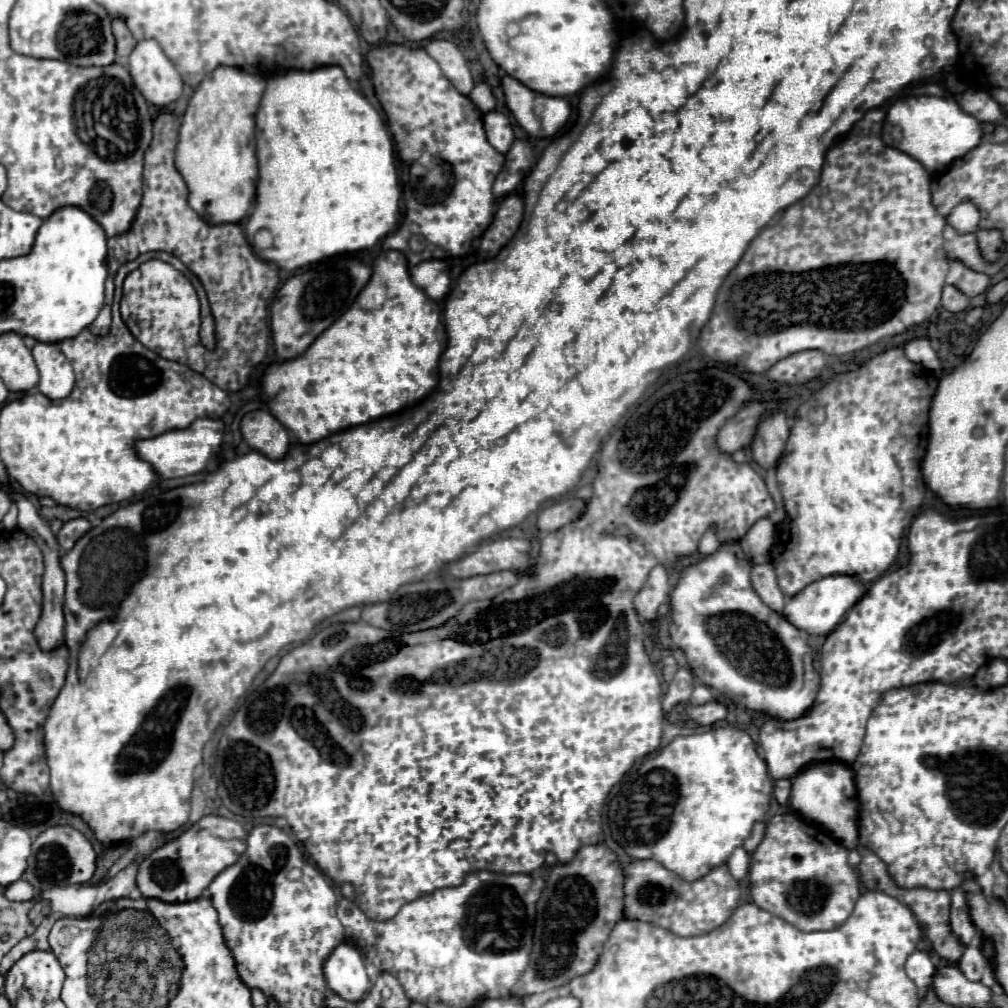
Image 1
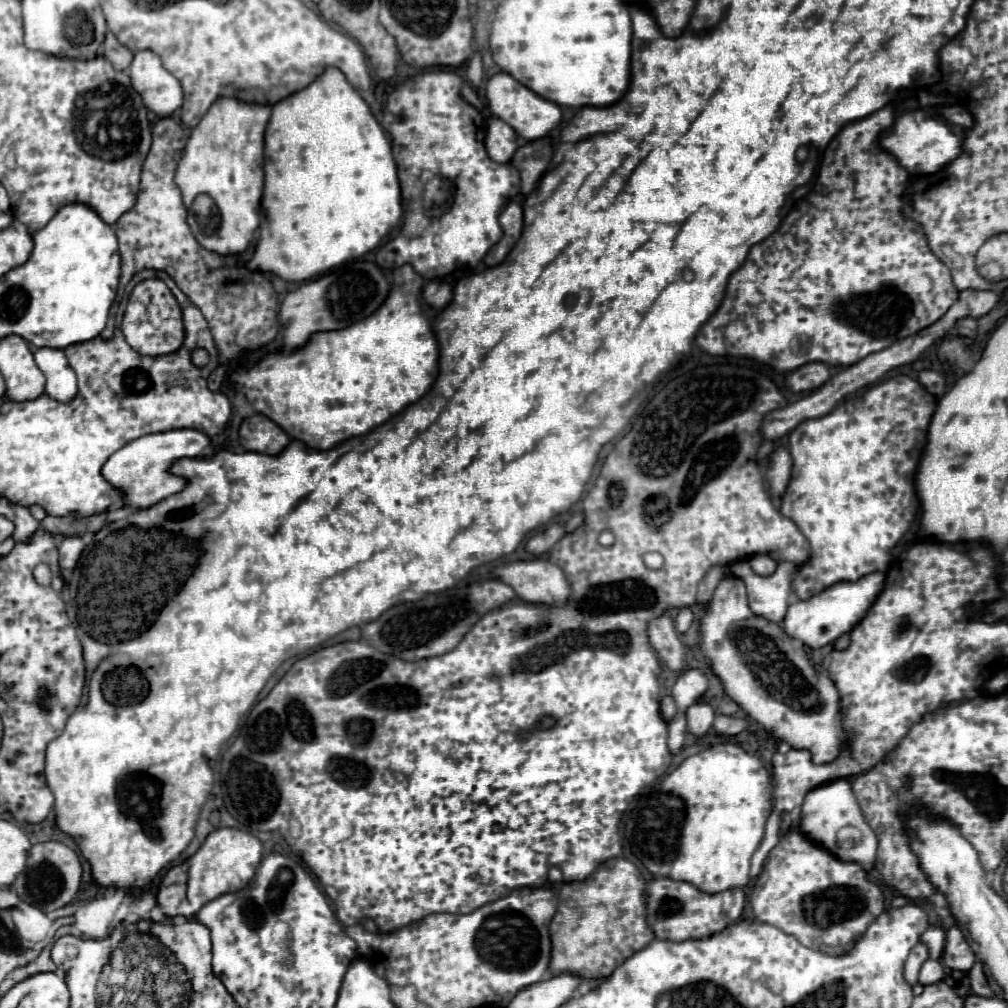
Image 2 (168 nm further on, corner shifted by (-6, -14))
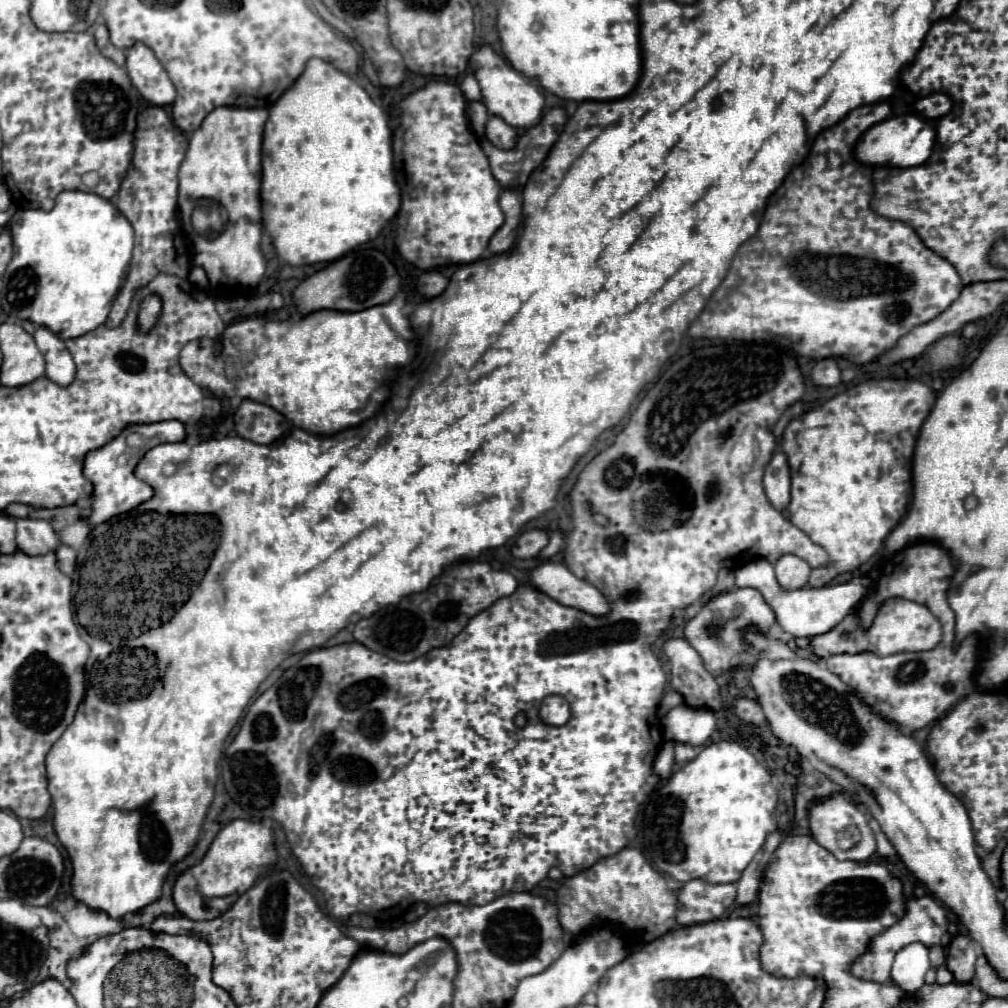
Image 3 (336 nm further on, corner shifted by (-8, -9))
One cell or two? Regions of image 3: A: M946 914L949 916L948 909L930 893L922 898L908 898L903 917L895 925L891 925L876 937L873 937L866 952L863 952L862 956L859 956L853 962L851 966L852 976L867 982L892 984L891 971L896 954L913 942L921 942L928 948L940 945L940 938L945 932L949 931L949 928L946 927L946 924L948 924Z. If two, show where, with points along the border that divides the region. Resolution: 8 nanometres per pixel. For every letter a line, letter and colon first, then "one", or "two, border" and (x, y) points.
A: one

